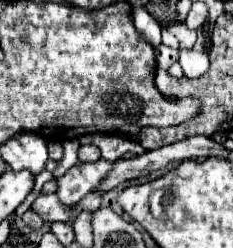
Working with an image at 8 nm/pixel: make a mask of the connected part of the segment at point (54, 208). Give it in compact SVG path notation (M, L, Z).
M44 193L32 205L32 209L48 223L54 223L54 221L66 223L70 219L74 207L76 205L64 205L62 201L58 201L56 195L44 195Z

